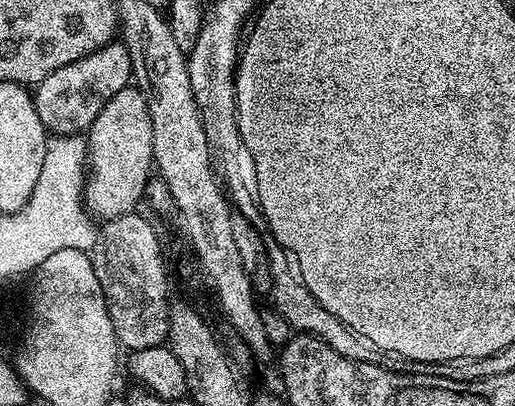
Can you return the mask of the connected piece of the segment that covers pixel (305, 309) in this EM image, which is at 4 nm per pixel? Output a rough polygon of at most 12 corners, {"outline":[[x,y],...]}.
{"outline":[[269,244],[270,297],[293,330],[355,361],[413,372],[342,323],[300,278],[288,250]]}

